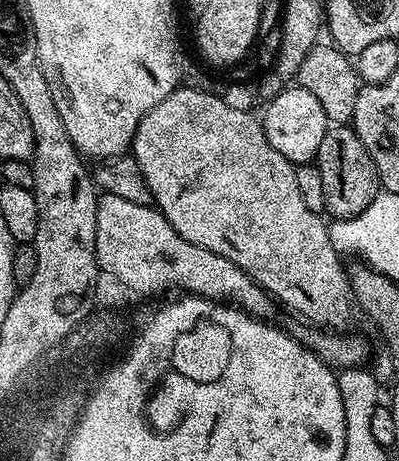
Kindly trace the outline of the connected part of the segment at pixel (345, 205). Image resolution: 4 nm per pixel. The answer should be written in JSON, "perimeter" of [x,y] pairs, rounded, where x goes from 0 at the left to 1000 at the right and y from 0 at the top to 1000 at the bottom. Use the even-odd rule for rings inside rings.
{"perimeter":[[[830,271],[802,310],[792,358],[802,390],[812,390],[815,462],[830,475],[902,469],[902,460],[912,460],[952,419],[942,356],[932,356],[922,321],[902,312],[902,295],[892,295],[885,271]]]}

